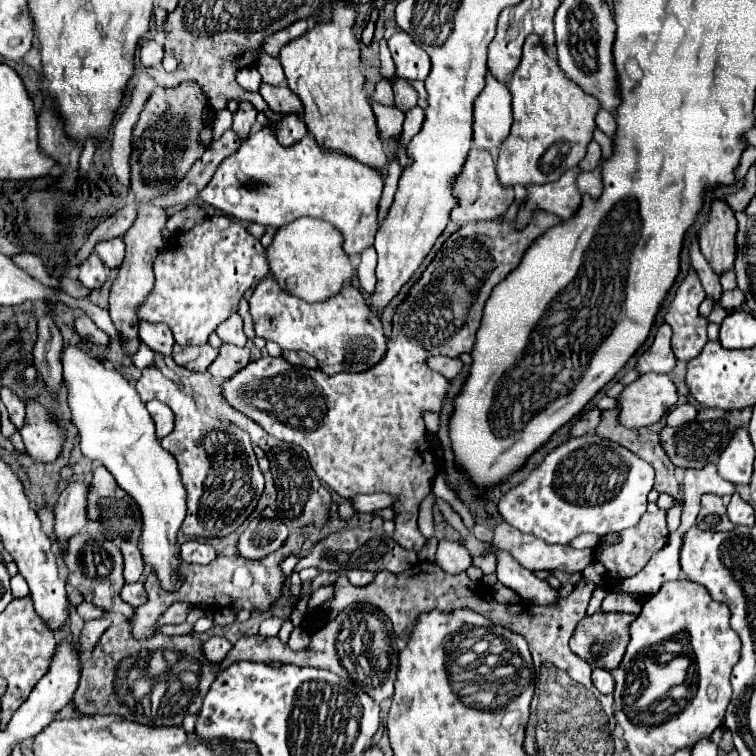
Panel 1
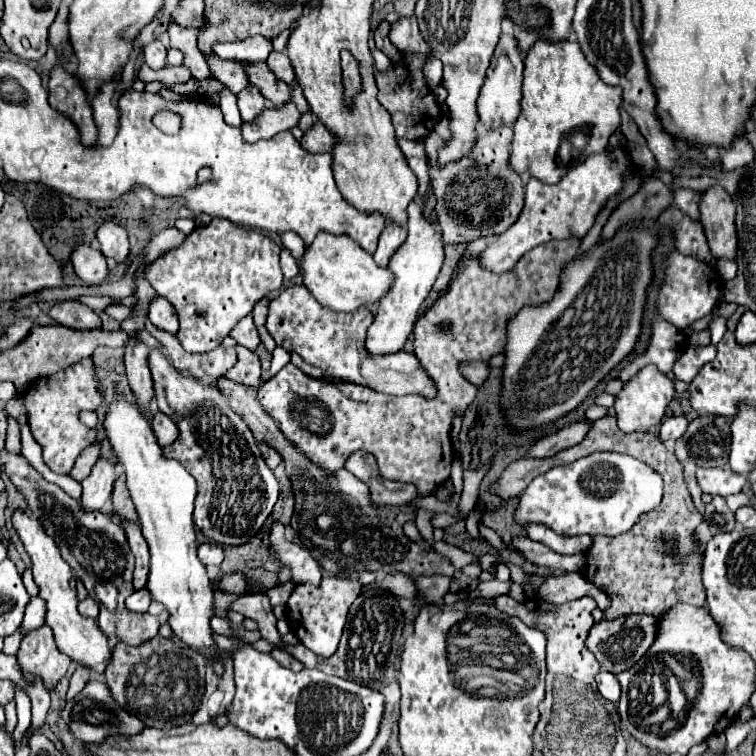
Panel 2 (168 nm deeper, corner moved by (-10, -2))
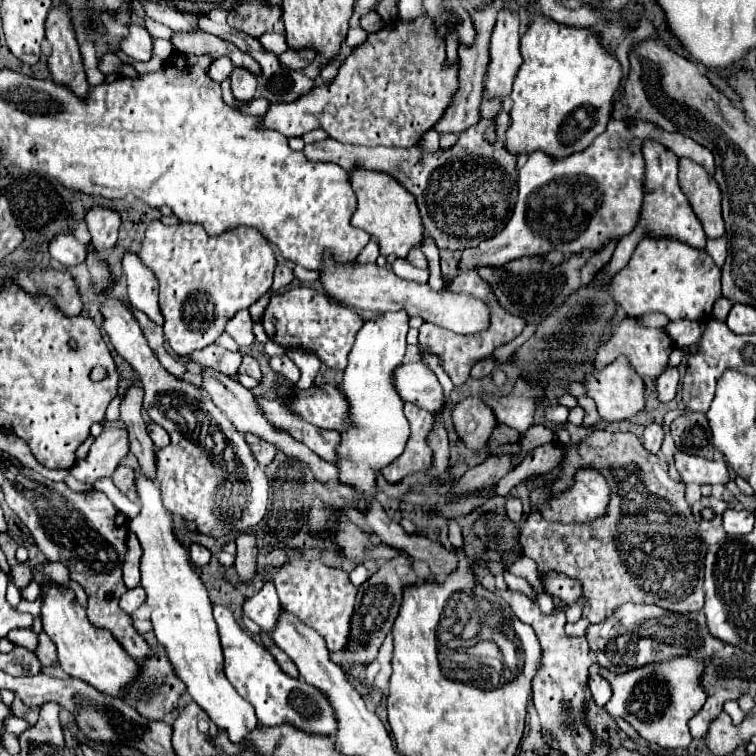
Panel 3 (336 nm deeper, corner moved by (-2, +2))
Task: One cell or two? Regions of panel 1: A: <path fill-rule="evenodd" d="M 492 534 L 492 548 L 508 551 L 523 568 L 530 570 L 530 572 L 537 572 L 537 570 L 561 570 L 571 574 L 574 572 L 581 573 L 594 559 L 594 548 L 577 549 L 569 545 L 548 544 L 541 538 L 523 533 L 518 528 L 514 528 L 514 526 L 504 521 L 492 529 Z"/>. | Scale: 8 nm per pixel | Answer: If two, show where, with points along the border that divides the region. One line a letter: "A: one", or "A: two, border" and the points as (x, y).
A: one

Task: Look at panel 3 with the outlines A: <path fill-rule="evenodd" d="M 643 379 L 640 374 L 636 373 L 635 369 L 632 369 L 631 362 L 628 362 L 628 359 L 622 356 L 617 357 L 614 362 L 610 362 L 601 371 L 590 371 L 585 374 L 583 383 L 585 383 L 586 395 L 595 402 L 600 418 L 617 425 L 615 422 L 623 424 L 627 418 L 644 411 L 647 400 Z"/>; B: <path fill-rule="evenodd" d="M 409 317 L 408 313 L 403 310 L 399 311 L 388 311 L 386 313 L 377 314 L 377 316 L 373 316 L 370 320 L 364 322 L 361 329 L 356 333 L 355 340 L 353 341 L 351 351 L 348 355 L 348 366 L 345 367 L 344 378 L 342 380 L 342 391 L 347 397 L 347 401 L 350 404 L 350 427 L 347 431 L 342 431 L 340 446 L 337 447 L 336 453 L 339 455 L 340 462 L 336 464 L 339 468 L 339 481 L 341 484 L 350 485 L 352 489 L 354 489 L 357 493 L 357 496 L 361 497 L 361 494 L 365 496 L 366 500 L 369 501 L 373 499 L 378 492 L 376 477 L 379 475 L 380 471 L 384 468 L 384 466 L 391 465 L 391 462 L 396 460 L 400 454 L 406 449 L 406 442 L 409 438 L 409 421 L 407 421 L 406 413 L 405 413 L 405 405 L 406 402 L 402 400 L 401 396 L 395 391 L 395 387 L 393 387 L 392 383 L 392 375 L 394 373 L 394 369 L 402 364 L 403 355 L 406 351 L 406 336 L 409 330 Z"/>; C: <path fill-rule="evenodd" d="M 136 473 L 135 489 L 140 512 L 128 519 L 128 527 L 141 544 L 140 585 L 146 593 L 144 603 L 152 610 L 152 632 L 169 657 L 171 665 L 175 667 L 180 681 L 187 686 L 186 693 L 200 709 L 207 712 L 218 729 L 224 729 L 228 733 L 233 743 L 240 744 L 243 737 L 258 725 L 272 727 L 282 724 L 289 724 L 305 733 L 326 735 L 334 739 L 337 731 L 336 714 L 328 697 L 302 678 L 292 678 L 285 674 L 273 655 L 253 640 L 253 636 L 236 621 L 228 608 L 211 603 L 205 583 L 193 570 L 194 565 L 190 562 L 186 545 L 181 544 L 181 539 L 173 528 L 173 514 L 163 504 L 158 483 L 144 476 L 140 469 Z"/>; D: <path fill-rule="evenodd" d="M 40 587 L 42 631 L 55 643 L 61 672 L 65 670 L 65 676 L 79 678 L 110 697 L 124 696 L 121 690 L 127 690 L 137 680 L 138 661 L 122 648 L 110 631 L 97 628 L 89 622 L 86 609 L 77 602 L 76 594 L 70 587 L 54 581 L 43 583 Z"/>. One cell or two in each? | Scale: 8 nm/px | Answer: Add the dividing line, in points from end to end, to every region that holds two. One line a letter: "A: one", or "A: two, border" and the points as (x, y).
A: one
B: one
C: two, border (214, 605), (211, 613), (222, 651), (224, 675), (252, 706), (258, 724)
D: one

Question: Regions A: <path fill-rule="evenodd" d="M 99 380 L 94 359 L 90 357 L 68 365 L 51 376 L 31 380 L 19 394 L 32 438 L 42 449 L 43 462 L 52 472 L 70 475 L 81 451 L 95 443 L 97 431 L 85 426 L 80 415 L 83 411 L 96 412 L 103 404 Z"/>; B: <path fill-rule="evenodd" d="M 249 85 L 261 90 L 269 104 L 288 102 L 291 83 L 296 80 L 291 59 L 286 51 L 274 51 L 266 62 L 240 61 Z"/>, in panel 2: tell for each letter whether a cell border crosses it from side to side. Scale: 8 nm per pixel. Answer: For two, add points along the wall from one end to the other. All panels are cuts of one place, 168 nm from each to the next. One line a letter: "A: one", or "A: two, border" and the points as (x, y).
A: one
B: two, border (266, 62), (266, 65), (282, 81), (290, 85)

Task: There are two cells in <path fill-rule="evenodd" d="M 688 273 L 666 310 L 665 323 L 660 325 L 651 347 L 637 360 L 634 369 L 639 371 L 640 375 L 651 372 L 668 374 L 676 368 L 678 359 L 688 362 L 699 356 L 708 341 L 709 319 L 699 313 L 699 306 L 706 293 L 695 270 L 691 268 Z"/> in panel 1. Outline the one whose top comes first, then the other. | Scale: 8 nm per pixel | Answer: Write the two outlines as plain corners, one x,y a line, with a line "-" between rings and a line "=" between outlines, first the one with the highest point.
691,268
688,273
686,278
683,279
682,284
678,287
679,289
664,316
664,322
669,324
669,327
672,329
670,341
672,352
677,359
684,360
685,362
701,354
705,343
708,341
707,328
709,326
709,319
701,316
699,313
699,306
706,296
705,290
695,270
=
662,323
656,334
651,347
642,354
635,365
634,369
639,371
640,375
651,372
668,374
676,368
678,359
672,352
672,329
669,324

